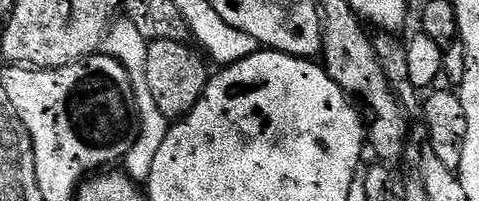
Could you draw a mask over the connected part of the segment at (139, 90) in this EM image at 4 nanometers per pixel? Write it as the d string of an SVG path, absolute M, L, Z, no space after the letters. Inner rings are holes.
M125 16L119 17L116 24L111 25L110 30L106 33L104 43L104 52L108 56L120 60L120 64L124 64L124 68L132 80L138 139L134 142L134 147L126 153L124 170L139 184L145 183L146 179L150 177L152 164L156 161L156 156L160 152L160 144L164 144L164 136L168 136L171 127L171 123L163 118L160 108L156 108L156 100L152 100L152 92L148 92L148 76L146 75L147 45L148 39L140 36L138 29L130 25L130 19Z

